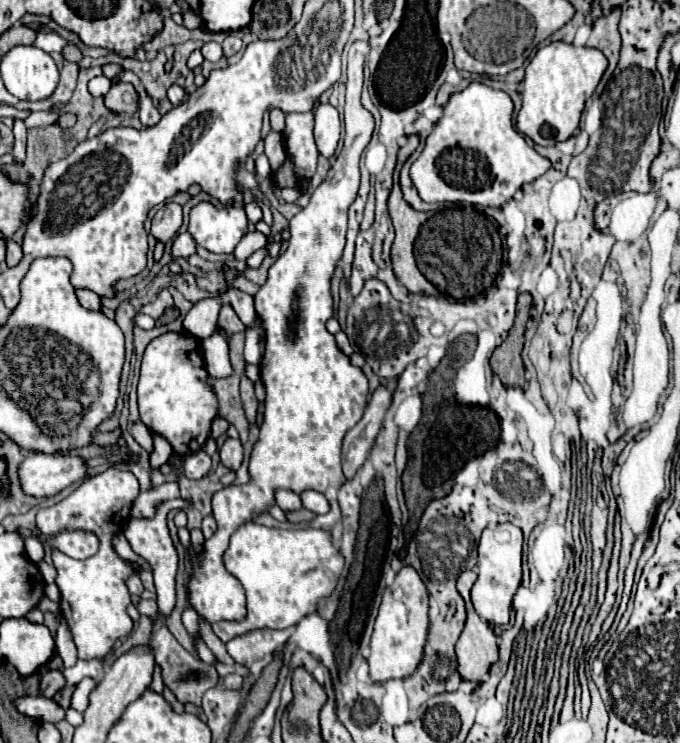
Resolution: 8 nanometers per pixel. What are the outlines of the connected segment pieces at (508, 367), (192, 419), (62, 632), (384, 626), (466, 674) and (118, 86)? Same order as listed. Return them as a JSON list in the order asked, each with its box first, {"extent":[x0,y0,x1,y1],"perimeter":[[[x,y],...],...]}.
[{"extent":[492,293,532,385],"perimeter":[[[528,293],[518,297],[518,313],[516,313],[516,321],[514,327],[510,329],[508,339],[494,351],[492,355],[492,371],[502,379],[504,385],[516,385],[520,381],[520,377],[524,375],[524,369],[520,365],[516,365],[516,361],[520,363],[520,351],[522,351],[522,343],[524,343],[524,329],[526,329],[526,321],[528,321],[528,309],[532,305],[532,297]]]},{"extent":[138,333,218,455],"perimeter":[[[186,333],[160,335],[144,353],[138,381],[142,421],[150,431],[164,435],[172,449],[180,455],[190,455],[202,449],[210,437],[210,425],[218,417],[216,395],[206,385],[206,377],[208,373],[204,369],[200,341]]]},{"extent":[56,619,76,667],"perimeter":[[[62,619],[58,625],[58,635],[56,635],[56,651],[64,661],[64,667],[72,667],[76,663],[76,645],[72,641],[72,633],[68,629],[68,623]]]},{"extent":[370,567,428,683],"perimeter":[[[402,567],[394,583],[384,591],[370,641],[370,677],[376,683],[404,679],[418,667],[428,637],[428,591],[412,567]]]},{"extent":[456,601,498,681],"perimeter":[[[466,601],[466,627],[456,643],[458,657],[458,673],[466,681],[484,681],[488,677],[488,669],[498,661],[498,645],[492,627],[480,619],[472,605]]]},{"extent":[104,81,138,115],"perimeter":[[[122,81],[114,83],[106,93],[104,101],[106,101],[106,107],[114,113],[132,115],[138,111],[138,93],[132,83],[122,83]]]}]

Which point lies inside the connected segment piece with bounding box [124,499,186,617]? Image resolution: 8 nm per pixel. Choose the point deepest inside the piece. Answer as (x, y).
(149, 538)

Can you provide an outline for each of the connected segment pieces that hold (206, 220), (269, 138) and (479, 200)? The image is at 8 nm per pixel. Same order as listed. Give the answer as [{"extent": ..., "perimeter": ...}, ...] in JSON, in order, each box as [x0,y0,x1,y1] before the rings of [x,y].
[{"extent":[188,201,248,253],"perimeter":[[[202,201],[190,211],[188,233],[212,253],[232,253],[248,233],[248,217],[244,207],[216,207],[210,201]]]},{"extent":[266,131,286,171],"perimeter":[[[270,131],[266,135],[266,157],[270,159],[270,165],[272,165],[272,171],[276,171],[282,161],[286,159],[286,145],[284,145],[284,137],[282,133],[276,133],[276,131]]]},{"extent":[410,83,550,207],"perimeter":[[[470,83],[464,91],[452,93],[444,105],[440,121],[434,125],[434,131],[428,135],[424,151],[410,167],[410,179],[426,203],[472,203],[484,207],[500,207],[524,185],[538,179],[550,169],[550,161],[538,155],[512,127],[512,99],[504,91],[496,91],[484,83]]]}]

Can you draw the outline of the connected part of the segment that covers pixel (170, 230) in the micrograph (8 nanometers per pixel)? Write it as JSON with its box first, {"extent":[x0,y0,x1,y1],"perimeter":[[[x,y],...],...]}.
{"extent":[152,203,182,241],"perimeter":[[[166,203],[164,207],[160,207],[152,219],[152,235],[158,241],[170,241],[176,231],[182,225],[182,207],[176,203]]]}

